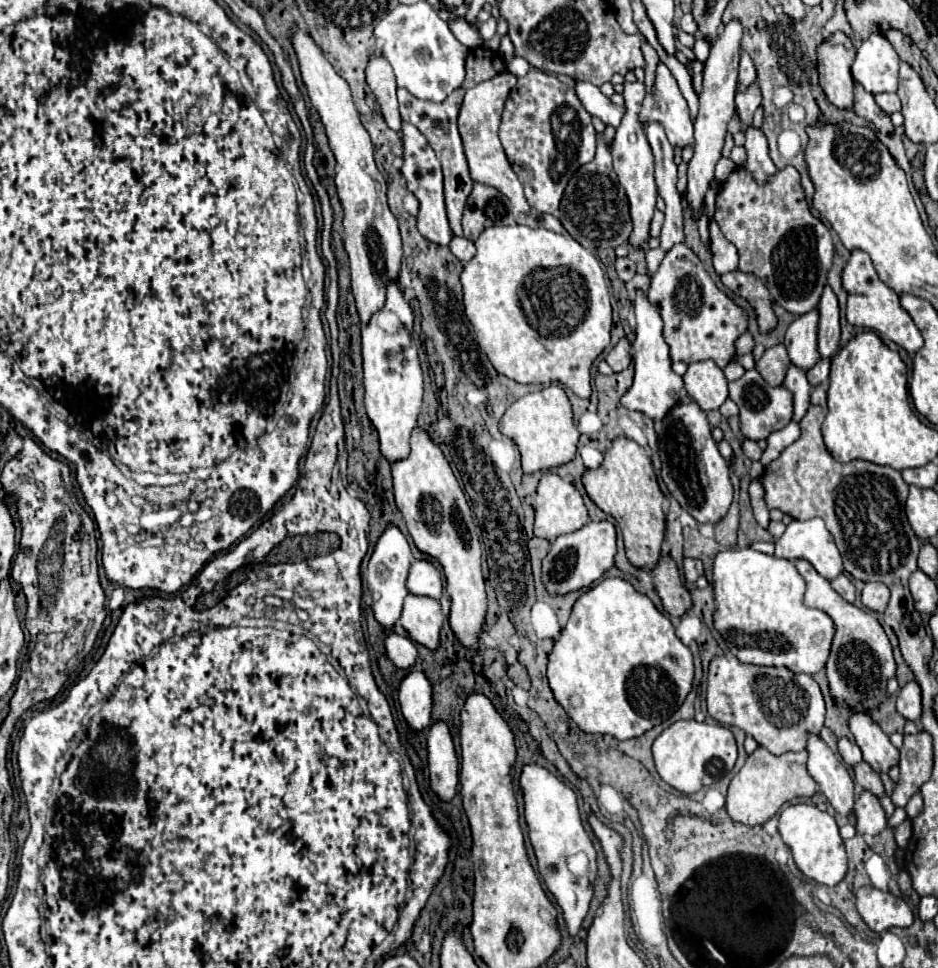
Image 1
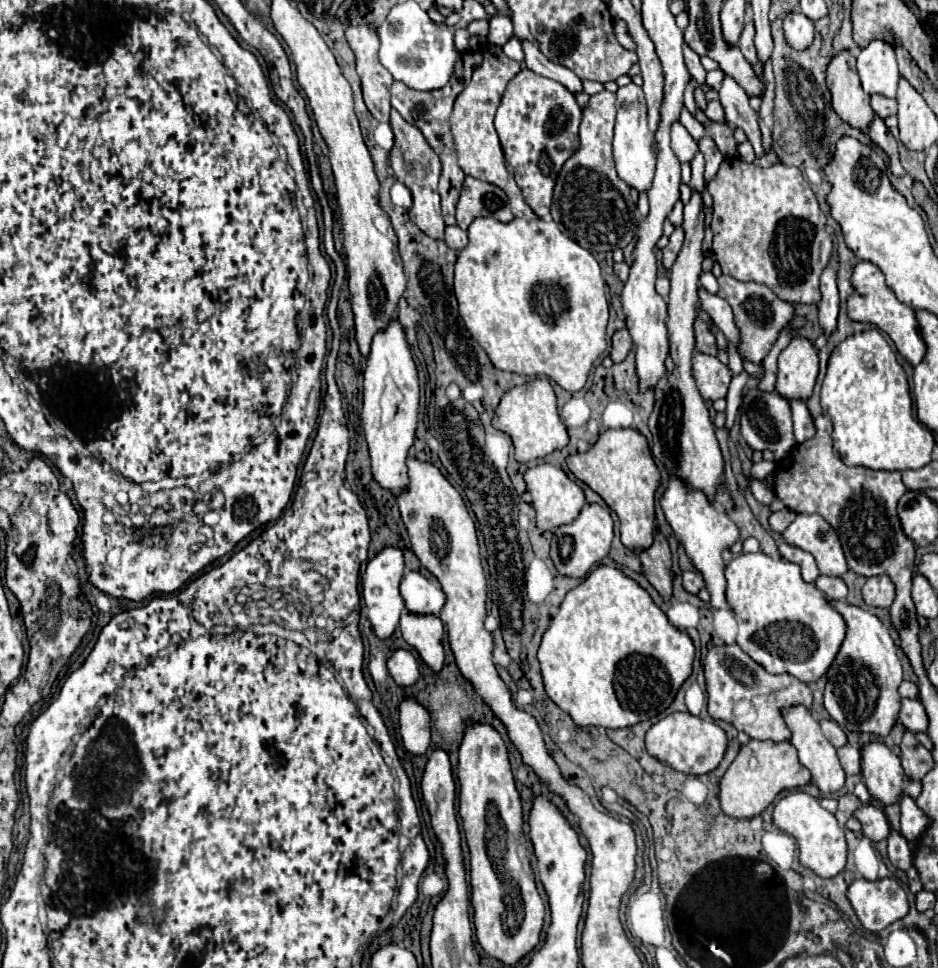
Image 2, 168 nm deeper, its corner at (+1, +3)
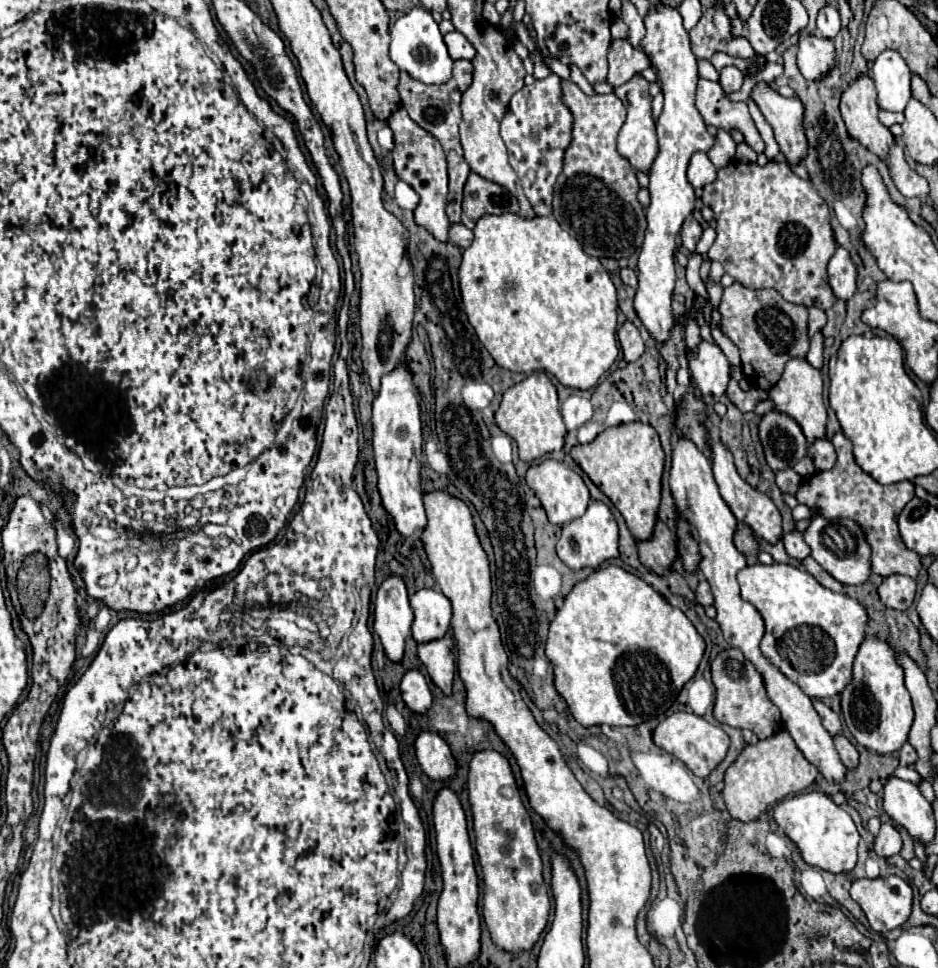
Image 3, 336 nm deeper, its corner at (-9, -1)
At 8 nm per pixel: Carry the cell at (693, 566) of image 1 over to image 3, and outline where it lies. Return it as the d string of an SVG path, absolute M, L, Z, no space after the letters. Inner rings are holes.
M704 578L700 580L700 584L698 584L698 588L696 588L696 602L698 602L698 604L702 604L704 608L706 608L706 606L710 606L710 604L714 604L712 590L710 590L710 586L708 586L708 582L706 582Z

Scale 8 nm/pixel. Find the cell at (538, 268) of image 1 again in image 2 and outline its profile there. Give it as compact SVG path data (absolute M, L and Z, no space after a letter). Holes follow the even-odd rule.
M478 218L470 224L468 236L470 242L458 252L456 260L454 294L458 298L458 312L472 338L486 350L498 370L522 376L548 376L568 392L582 390L594 360L608 346L606 282L596 258L564 236L556 222L542 218L514 218L506 224L494 218Z

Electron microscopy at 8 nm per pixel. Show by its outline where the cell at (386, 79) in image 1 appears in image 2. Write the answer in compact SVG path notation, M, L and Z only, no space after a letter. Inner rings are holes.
M348 26L346 40L356 54L356 72L362 80L364 102L378 122L390 120L392 76L378 60L380 40L368 26Z

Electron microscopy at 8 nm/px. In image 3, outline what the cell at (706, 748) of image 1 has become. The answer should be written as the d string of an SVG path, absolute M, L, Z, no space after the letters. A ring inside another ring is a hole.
M674 712L672 716L664 718L652 732L652 740L668 754L682 760L694 776L708 776L720 764L720 760L724 760L728 752L726 732L720 726L706 722L702 716L696 716L690 712Z

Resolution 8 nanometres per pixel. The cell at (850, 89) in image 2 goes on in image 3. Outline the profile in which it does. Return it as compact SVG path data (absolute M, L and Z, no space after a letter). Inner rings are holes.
M860 76L854 80L840 102L840 112L848 134L880 160L888 160L888 150L894 144L894 136L888 128L884 128L884 124L880 124L878 110L876 88L870 76Z

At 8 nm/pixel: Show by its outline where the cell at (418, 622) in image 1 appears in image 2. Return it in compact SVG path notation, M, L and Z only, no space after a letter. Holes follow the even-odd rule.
M406 612L400 618L400 630L404 640L418 650L420 658L434 670L440 672L444 664L444 624L434 614L414 614Z

